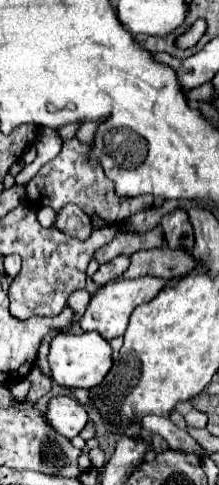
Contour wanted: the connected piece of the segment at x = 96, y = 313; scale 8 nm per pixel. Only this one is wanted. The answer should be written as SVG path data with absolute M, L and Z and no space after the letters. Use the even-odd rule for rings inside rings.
M144 276L144 278L136 278L136 280L114 280L114 282L108 282L104 286L100 286L88 306L86 306L86 312L82 314L80 318L80 328L84 332L90 332L90 330L96 330L102 338L106 340L112 340L116 336L122 336L126 326L128 326L128 318L130 314L134 312L136 306L144 304L144 302L150 302L162 288L164 288L164 280L160 278L152 278L152 276Z

